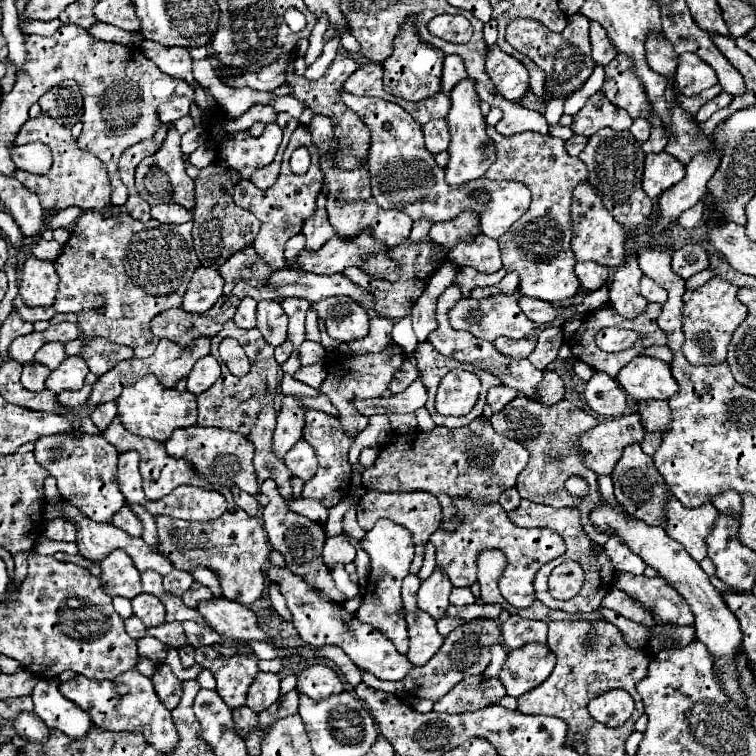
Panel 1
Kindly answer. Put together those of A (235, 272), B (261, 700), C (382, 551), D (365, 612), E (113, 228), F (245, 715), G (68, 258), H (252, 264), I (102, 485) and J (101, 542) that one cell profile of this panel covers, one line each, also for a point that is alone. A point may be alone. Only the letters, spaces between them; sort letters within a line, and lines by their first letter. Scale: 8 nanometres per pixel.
A H
B
C D
E G
F
I
J

